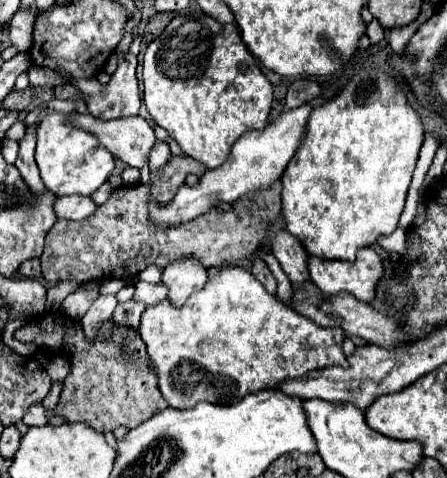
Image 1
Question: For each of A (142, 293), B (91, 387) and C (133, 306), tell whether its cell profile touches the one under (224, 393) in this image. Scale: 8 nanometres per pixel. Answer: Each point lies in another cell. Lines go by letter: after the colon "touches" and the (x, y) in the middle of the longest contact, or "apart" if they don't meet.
A: touches (156, 302)
B: touches (154, 367)
C: touches (140, 317)

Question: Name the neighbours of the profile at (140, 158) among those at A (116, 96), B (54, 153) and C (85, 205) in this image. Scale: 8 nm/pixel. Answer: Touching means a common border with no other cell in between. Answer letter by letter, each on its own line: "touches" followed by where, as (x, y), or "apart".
A: touches (112, 118)
B: touches (95, 136)
C: apart

